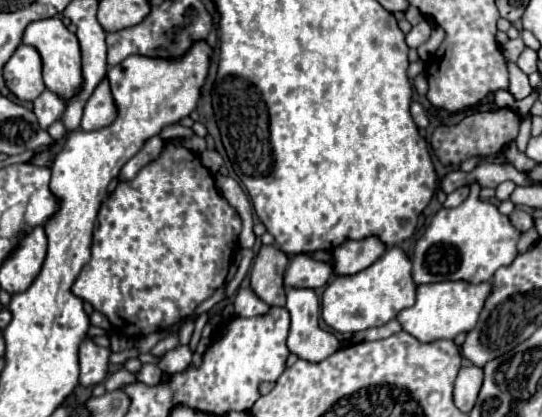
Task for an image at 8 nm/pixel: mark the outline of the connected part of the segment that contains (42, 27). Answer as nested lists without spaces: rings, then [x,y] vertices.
[[[45,18],[45,20],[31,22],[25,28],[23,42],[39,50],[41,60],[43,60],[43,82],[51,92],[55,92],[63,102],[69,102],[73,96],[81,92],[83,74],[81,74],[79,42],[77,42],[77,36],[71,34],[59,18]]]

